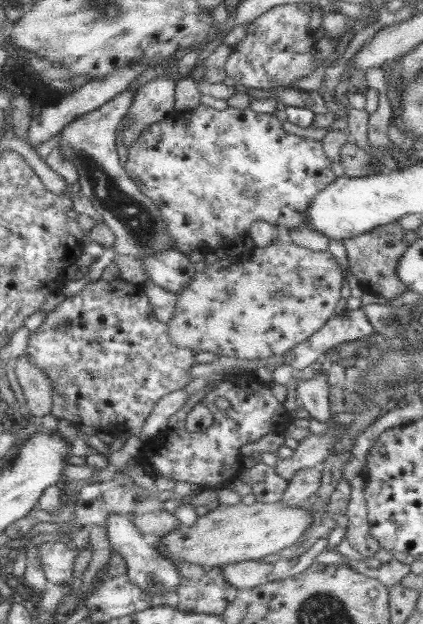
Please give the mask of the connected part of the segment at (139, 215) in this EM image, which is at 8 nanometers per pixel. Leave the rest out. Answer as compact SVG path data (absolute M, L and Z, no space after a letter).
M136 90L121 91L102 108L93 110L67 125L59 138L63 158L67 158L78 169L81 192L102 216L115 233L114 252L143 259L147 255L159 255L173 249L173 235L167 219L151 197L145 196L136 182L121 166L117 152L117 128L130 112L136 97Z

